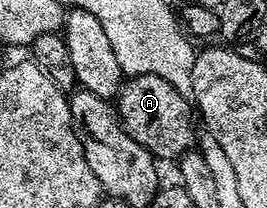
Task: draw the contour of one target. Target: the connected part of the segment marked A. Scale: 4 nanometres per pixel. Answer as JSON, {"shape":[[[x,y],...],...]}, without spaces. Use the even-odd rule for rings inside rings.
{"shape":[[[135,74],[128,77],[117,95],[117,109],[125,132],[129,132],[129,136],[133,136],[133,140],[137,140],[137,144],[145,147],[156,160],[177,160],[196,145],[197,118],[188,95],[177,92],[177,88],[161,76]]]}

